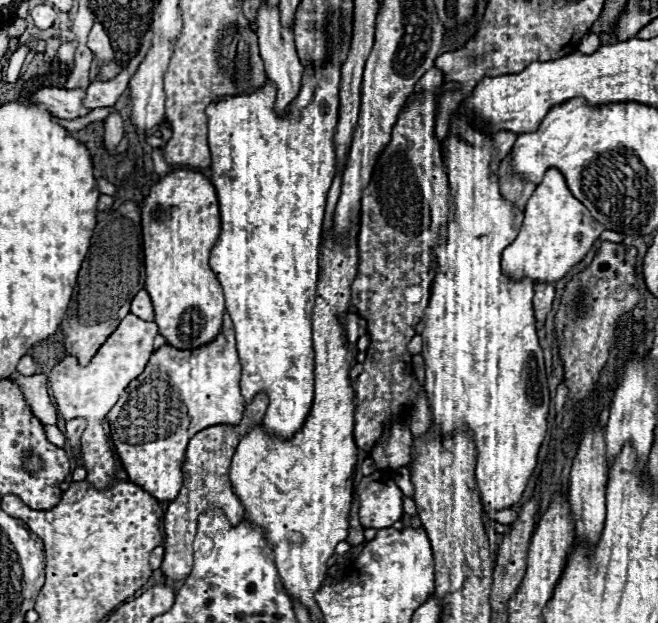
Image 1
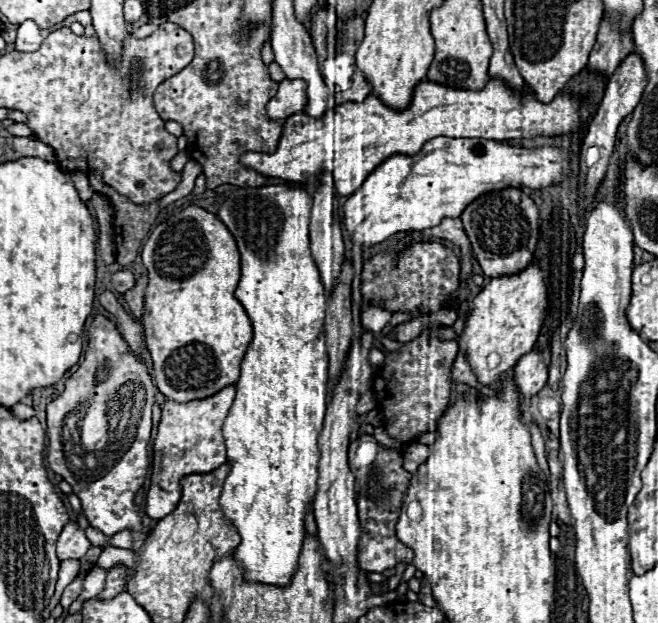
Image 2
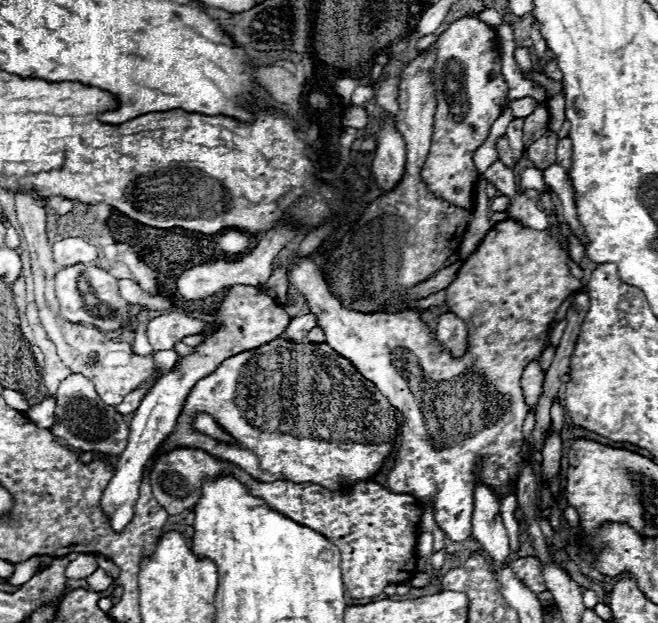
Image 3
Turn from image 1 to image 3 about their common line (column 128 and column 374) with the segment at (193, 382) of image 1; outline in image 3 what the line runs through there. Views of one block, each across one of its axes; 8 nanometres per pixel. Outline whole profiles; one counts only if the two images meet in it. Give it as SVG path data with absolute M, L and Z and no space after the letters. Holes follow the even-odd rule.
M274 338L272 342L256 348L256 350L246 350L246 352L240 352L232 358L228 358L224 364L220 364L220 368L216 372L212 372L210 376L202 378L190 392L190 396L186 398L186 404L182 408L182 414L178 418L178 424L174 428L174 432L164 440L164 444L158 448L160 450L172 450L172 446L188 446L188 448L200 448L208 454L212 454L214 458L218 460L228 460L236 466L240 466L242 470L246 470L254 480L260 480L260 482L274 482L274 480L292 480L296 484L300 482L312 482L312 484L320 484L324 488L330 488L330 490L346 490L350 488L352 484L356 482L370 482L382 468L384 468L384 462L390 458L392 450L394 450L394 444L396 444L396 436L398 436L398 418L396 418L396 408L386 400L386 396L382 396L378 392L378 388L374 386L374 382L366 380L354 366L350 360L346 360L344 356L340 356L334 348L330 348L326 342L322 344L314 344L314 342L292 342L288 338ZM238 378L240 378L240 408L236 406L236 386L238 386ZM196 412L208 412L216 418L216 422L220 422L220 426L224 426L224 430L228 430L228 434L232 434L232 438L236 438L236 442L240 446L236 448L230 448L230 446L224 446L224 444L218 444L218 442L206 442L204 434L196 434L192 428L190 428L190 422L192 422L192 414Z

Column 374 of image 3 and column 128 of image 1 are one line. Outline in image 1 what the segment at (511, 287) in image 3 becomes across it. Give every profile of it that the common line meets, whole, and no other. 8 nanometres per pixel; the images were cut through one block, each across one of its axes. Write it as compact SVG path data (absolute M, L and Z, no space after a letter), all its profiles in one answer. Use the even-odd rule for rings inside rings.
M128 314L86 366L80 366L76 356L64 356L50 370L48 382L58 408L58 416L64 422L68 418L86 420L86 430L82 434L82 464L88 472L86 480L92 482L92 486L98 490L106 490L116 480L116 454L108 436L106 414L118 402L128 382L144 372L144 366L148 364L148 358L152 354L152 342L156 334L158 326L154 322L144 322L138 316Z

